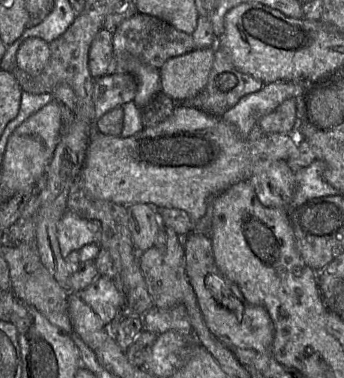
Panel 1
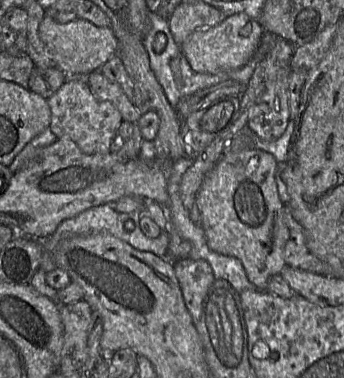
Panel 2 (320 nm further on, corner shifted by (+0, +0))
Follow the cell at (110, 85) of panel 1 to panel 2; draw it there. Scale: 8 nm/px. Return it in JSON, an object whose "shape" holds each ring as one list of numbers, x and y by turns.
{"shape":[[70,77,49,97,51,111,50,128,58,137,68,137,87,154,106,154,111,152,112,138,122,119,121,113,113,103,99,99,91,90,86,79]]}

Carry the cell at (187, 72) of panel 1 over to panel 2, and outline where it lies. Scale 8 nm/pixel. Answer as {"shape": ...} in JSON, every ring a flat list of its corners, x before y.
{"shape":[[240,12,226,16,220,23,192,32,180,48,197,72,219,73,242,68,254,57,263,35,263,27,256,19]]}

